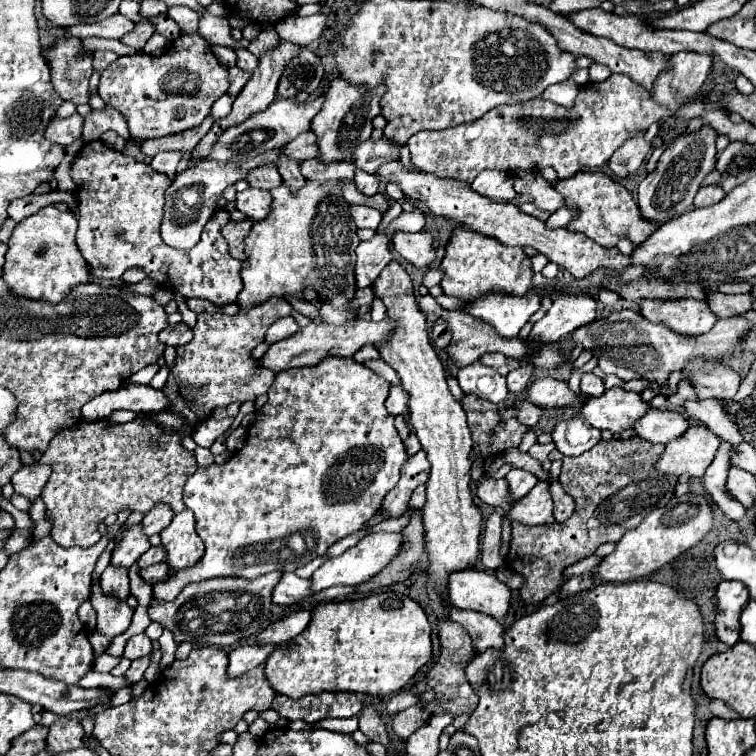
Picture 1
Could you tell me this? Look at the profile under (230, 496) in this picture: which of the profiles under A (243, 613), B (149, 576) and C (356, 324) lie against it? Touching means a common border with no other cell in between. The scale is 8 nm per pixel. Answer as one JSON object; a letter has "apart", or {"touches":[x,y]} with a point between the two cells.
{"A":{"touches":[216,577]},"B":{"touches":[164,580]},"C":{"touches":[315,363]}}

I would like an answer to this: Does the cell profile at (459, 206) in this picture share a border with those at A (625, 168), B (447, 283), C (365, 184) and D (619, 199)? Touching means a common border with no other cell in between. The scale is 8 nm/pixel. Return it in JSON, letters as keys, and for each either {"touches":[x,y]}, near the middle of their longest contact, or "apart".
{"A":"apart","B":{"touches":[491,236]},"C":{"touches":[378,178]},"D":{"touches":[589,238]}}

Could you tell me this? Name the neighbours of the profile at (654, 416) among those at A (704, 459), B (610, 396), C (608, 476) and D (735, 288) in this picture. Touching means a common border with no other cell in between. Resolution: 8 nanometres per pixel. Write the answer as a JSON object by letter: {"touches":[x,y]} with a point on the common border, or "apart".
{"A":{"touches":[678,436]},"B":{"touches":[640,417]},"C":{"touches":[649,441]},"D":"apart"}

